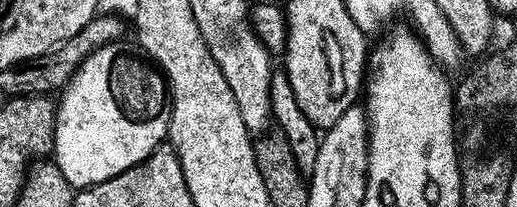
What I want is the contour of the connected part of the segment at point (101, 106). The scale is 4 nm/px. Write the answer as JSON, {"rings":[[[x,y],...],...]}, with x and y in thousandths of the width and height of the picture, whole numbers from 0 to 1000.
{"rings":[[[193,232],[186,261],[159,300],[157,324],[133,391],[114,483],[110,522],[110,623],[103,652],[101,768],[110,812],[130,860],[130,879],[145,918],[172,908],[178,889],[207,879],[230,841],[238,841],[246,816],[277,787],[282,763],[313,710],[323,657],[323,623],[306,599],[250,599],[236,565],[215,541],[213,493],[207,444],[207,232]]]}

